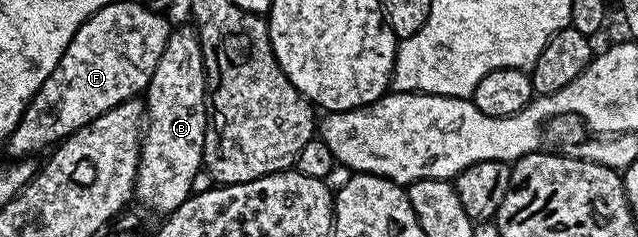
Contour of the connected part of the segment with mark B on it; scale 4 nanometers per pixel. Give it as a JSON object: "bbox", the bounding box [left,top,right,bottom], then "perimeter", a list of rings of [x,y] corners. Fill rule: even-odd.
{"bbox":[133,26,207,217],"perimeter":[[[175,26],[170,32],[164,53],[160,53],[160,61],[156,69],[150,74],[150,83],[144,92],[145,123],[142,132],[142,149],[138,153],[138,172],[134,178],[133,198],[139,199],[148,210],[159,211],[159,216],[165,217],[175,211],[184,200],[190,198],[195,190],[194,182],[198,179],[198,171],[200,175],[204,167],[202,154],[206,140],[207,118],[206,66],[200,37],[193,26]]]}

